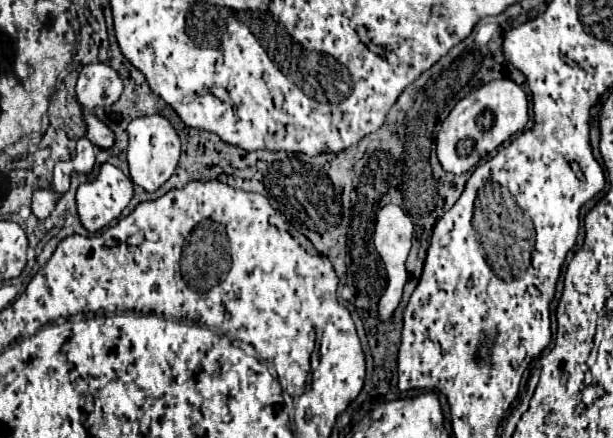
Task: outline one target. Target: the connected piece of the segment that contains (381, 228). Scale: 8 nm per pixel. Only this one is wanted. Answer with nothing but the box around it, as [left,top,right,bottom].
[375,205,413,319]

